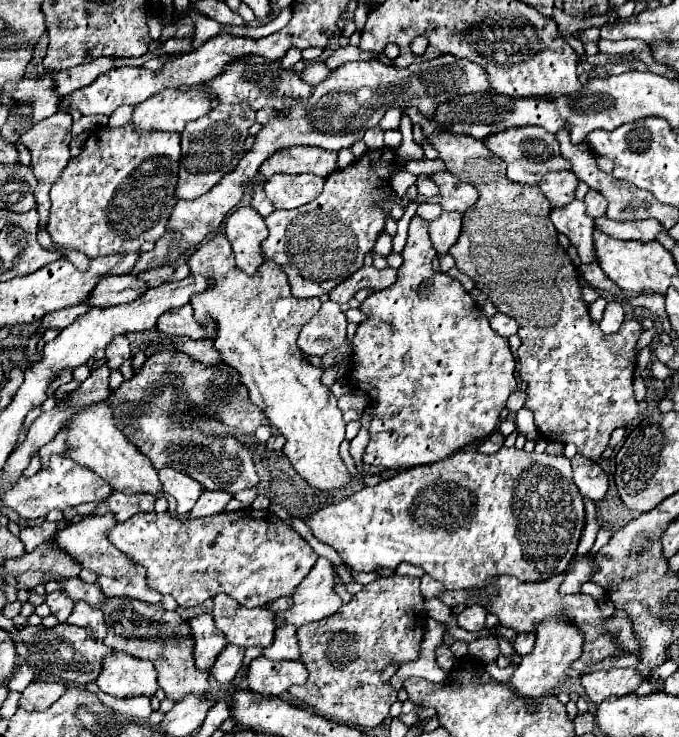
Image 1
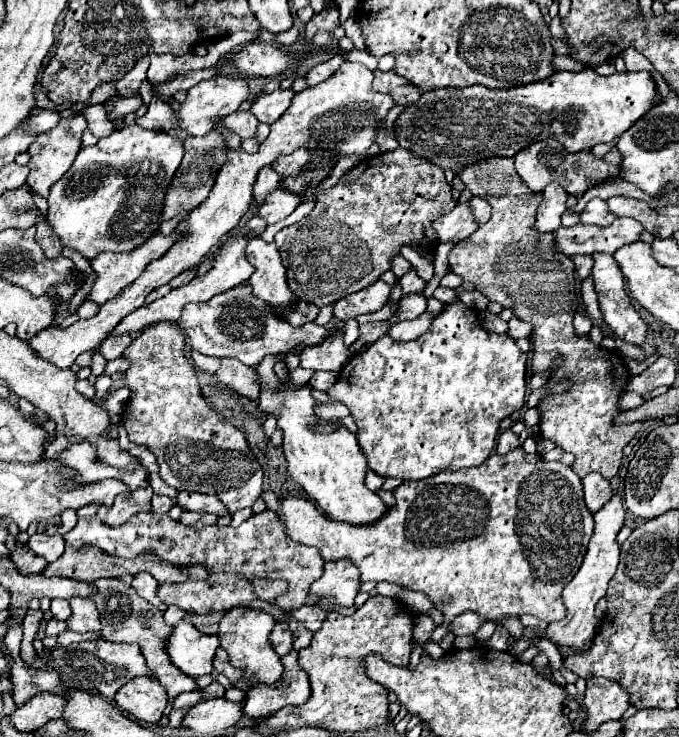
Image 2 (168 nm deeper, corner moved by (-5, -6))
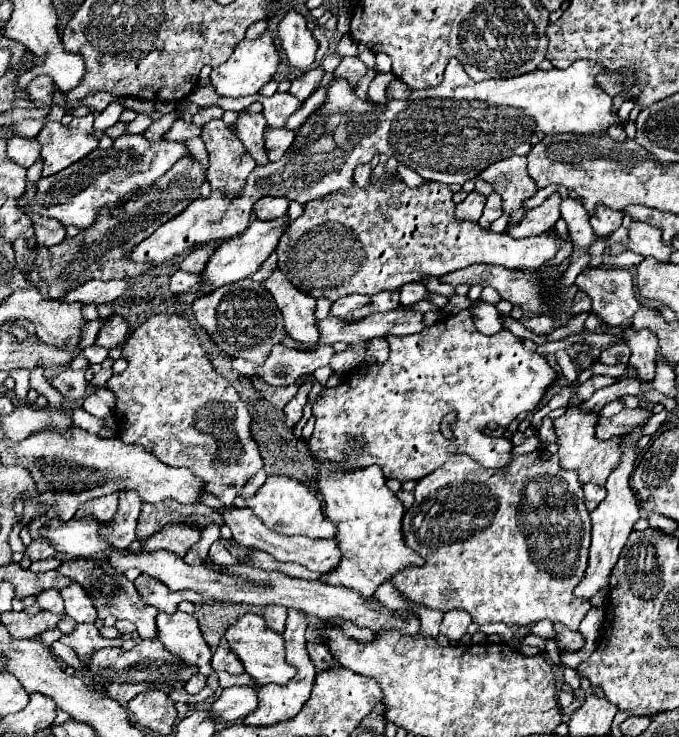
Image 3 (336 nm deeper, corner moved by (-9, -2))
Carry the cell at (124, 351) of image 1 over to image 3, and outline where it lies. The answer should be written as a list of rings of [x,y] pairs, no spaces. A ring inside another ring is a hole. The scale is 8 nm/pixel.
[[[113,314],[113,316],[109,316],[107,322],[101,326],[95,344],[111,350],[111,348],[119,346],[121,342],[125,342],[127,334],[129,334],[129,326],[127,326],[127,322],[123,320],[123,316]]]

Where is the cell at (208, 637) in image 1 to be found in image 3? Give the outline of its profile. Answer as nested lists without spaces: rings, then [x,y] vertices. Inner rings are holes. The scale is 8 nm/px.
[[[177,612],[173,616],[157,614],[157,636],[169,652],[197,666],[203,676],[215,674],[215,670],[211,668],[211,650],[201,638],[195,616],[183,612]]]

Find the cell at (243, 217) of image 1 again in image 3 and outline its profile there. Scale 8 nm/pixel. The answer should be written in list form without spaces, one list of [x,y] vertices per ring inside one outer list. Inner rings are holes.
[[[279,268],[265,280],[265,288],[273,294],[273,300],[283,314],[287,334],[307,350],[315,350],[319,346],[319,326],[315,318],[317,300],[299,292]]]

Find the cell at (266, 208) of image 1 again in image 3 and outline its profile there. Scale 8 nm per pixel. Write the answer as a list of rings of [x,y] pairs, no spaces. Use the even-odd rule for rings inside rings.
[[[243,110],[239,112],[235,128],[237,128],[237,138],[241,140],[241,144],[255,158],[255,162],[263,166],[263,162],[267,162],[265,150],[263,150],[263,132],[267,128],[267,122],[263,114],[253,114],[253,112]]]

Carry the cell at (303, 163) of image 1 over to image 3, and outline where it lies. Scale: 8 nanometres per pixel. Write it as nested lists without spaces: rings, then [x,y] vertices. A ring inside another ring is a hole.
[[[267,128],[265,134],[263,134],[267,158],[269,158],[269,160],[279,160],[279,158],[287,152],[287,148],[291,146],[293,138],[295,138],[295,132],[293,132],[293,130]]]

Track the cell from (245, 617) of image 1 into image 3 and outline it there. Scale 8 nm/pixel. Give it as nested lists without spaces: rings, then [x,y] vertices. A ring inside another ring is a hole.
[[[245,614],[241,616],[233,626],[229,626],[225,638],[229,640],[231,650],[239,656],[239,660],[245,666],[245,672],[251,674],[251,678],[265,686],[269,682],[285,684],[295,676],[295,668],[285,662],[285,638],[281,634],[275,634],[271,628],[267,628],[265,620],[259,618],[259,614]]]

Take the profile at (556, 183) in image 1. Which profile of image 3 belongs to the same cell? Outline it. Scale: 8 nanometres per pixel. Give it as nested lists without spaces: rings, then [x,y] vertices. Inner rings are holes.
[[[559,194],[549,196],[541,206],[529,210],[519,220],[519,224],[509,226],[507,234],[511,238],[527,238],[527,236],[539,236],[539,234],[551,230],[555,226],[555,222],[559,220],[559,202],[561,202]]]

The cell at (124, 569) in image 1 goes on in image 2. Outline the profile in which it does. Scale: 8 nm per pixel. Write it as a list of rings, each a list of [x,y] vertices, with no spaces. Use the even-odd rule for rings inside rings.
[[[145,572],[135,574],[131,586],[133,586],[133,588],[137,590],[137,594],[139,594],[141,598],[145,598],[147,602],[159,604],[159,598],[157,598],[157,580],[155,580],[151,574],[145,574]]]

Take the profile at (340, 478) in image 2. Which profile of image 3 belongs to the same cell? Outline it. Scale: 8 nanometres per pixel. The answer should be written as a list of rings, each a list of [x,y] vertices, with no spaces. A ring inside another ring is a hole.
[[[379,466],[355,472],[337,470],[333,474],[321,470],[317,476],[317,488],[325,500],[325,516],[337,526],[339,534],[335,534],[335,538],[341,548],[339,570],[325,574],[323,582],[347,586],[361,592],[363,598],[371,598],[373,592],[383,582],[389,582],[397,572],[425,564],[425,560],[405,544],[401,530],[405,508],[385,482],[387,480]]]

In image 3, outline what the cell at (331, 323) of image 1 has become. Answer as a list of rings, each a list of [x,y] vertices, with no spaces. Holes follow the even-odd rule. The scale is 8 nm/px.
[[[275,344],[261,366],[247,360],[233,360],[233,368],[245,378],[257,376],[273,386],[289,386],[295,384],[299,376],[313,374],[319,366],[327,366],[333,354],[335,352],[331,346],[319,346],[313,352],[303,352],[295,348],[285,348],[283,344]]]

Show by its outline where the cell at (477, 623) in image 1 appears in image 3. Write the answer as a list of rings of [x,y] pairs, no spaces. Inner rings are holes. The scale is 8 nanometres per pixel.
[[[449,610],[443,616],[441,622],[441,634],[449,640],[461,640],[467,632],[467,626],[471,624],[471,616],[463,610]]]

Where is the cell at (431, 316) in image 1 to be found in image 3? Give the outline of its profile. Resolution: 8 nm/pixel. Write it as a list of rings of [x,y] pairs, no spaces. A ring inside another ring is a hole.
[[[461,310],[443,324],[429,326],[421,334],[387,338],[387,342],[391,346],[391,356],[383,366],[371,366],[365,378],[349,374],[339,386],[325,388],[323,396],[313,406],[315,430],[305,444],[311,458],[321,466],[329,468],[339,462],[343,464],[341,470],[361,470],[377,464],[385,470],[387,478],[405,482],[421,480],[437,470],[453,452],[465,452],[485,468],[505,468],[513,460],[513,444],[501,438],[487,438],[481,428],[487,424],[507,426],[519,412],[533,412],[547,388],[557,380],[557,374],[547,360],[541,354],[527,352],[523,340],[509,330],[499,330],[495,336],[483,336],[475,328],[469,310]],[[451,410],[457,412],[457,420],[451,424],[453,438],[447,440],[439,434],[439,422],[443,412]]]

